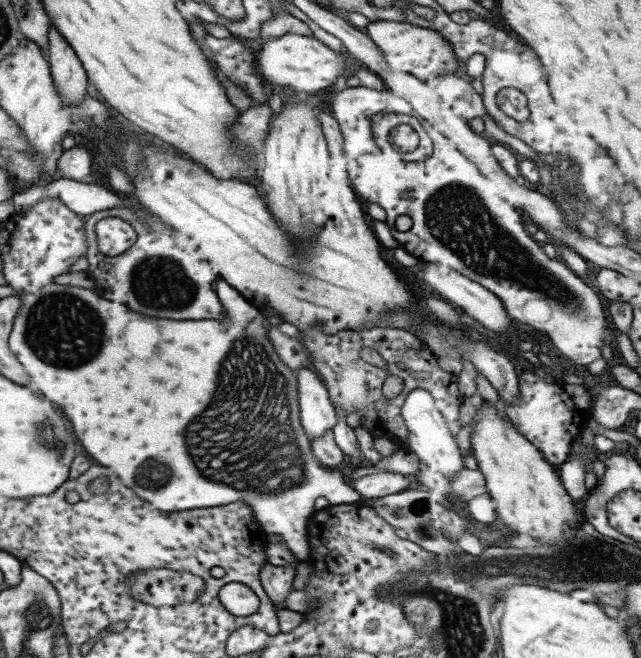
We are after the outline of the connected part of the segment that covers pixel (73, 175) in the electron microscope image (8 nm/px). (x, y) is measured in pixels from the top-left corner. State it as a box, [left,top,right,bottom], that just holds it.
[57,146,95,181]

